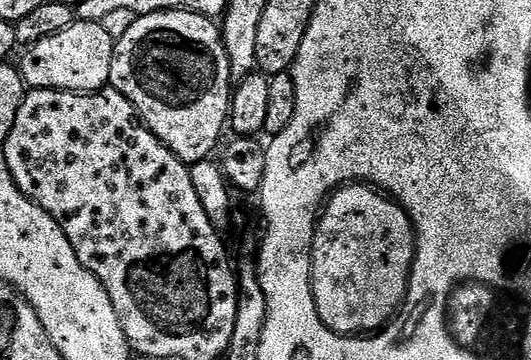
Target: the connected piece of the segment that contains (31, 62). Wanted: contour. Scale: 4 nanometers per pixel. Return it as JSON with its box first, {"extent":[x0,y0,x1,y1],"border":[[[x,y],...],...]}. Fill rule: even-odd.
{"extent":[19,20,115,93],"border":[[[77,20],[71,27],[67,27],[67,31],[59,31],[59,35],[51,35],[24,50],[25,58],[19,62],[21,78],[25,80],[29,89],[62,89],[68,93],[99,93],[109,85],[114,48],[115,38],[107,35],[107,31],[101,24]]]}

